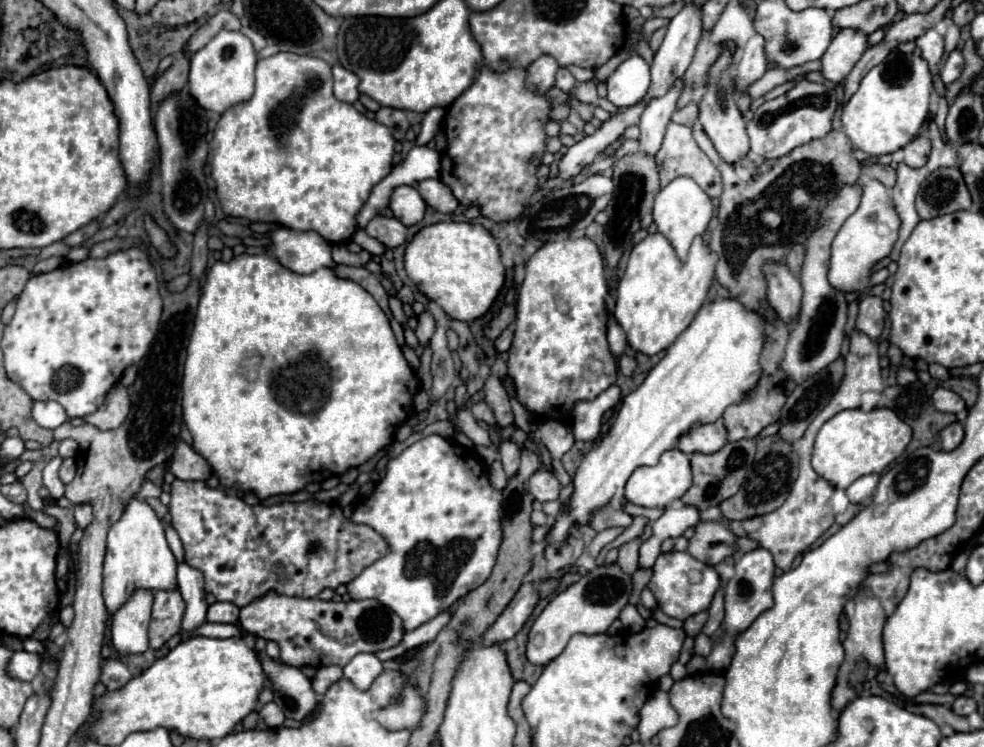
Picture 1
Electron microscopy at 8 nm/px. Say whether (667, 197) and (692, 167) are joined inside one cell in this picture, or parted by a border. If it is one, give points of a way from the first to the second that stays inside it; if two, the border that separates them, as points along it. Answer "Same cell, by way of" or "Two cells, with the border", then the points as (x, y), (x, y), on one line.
Two cells, with the border (661, 189), (668, 186), (676, 178), (688, 177), (692, 178), (711, 199), (715, 200)

